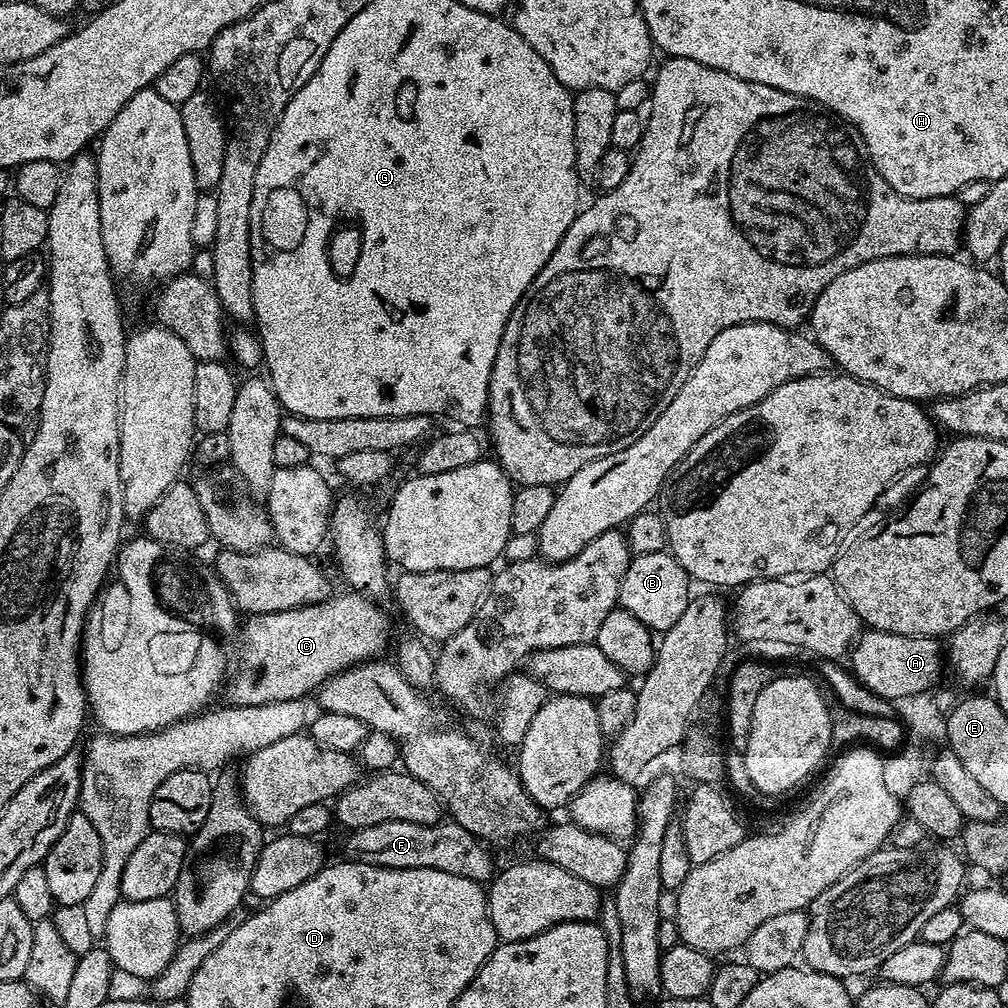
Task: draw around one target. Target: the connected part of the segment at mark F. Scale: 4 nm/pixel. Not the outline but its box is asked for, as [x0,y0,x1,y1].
[344,820,496,883]

